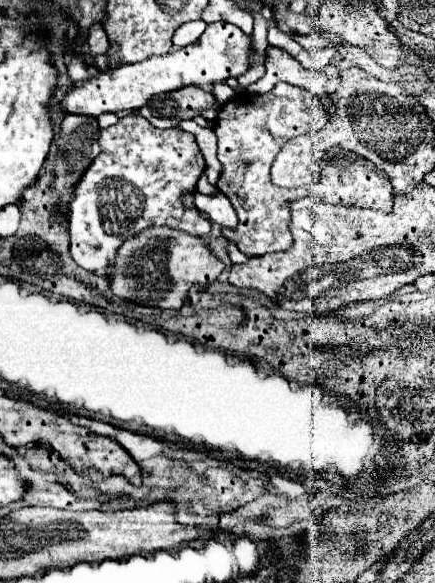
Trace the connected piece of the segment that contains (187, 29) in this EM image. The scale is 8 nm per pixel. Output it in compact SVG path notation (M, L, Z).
M197 19L197 21L189 21L189 23L183 23L181 27L177 27L177 31L175 31L175 35L173 35L171 41L173 41L175 47L187 47L187 45L195 43L195 41L203 35L205 27L207 27L207 23L201 21L201 19Z

